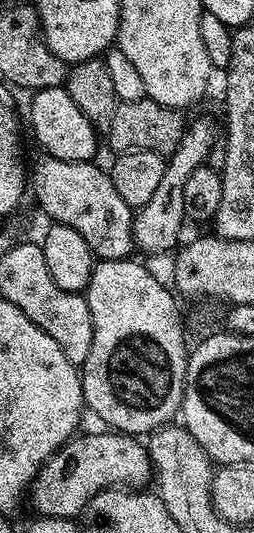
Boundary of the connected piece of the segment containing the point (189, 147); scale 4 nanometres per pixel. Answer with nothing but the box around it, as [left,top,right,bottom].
[133,119,216,253]

